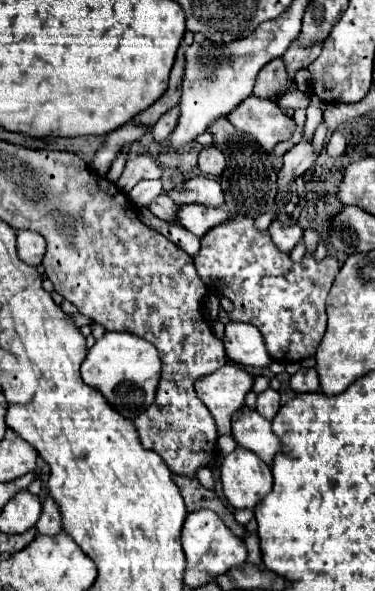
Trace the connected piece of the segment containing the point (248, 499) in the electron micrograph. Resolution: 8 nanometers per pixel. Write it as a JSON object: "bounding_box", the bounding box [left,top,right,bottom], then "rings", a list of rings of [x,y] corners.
{"bounding_box":[221,446,273,508],"rings":[[[237,446],[221,464],[223,494],[233,508],[255,508],[273,488],[271,468],[253,452]]]}

